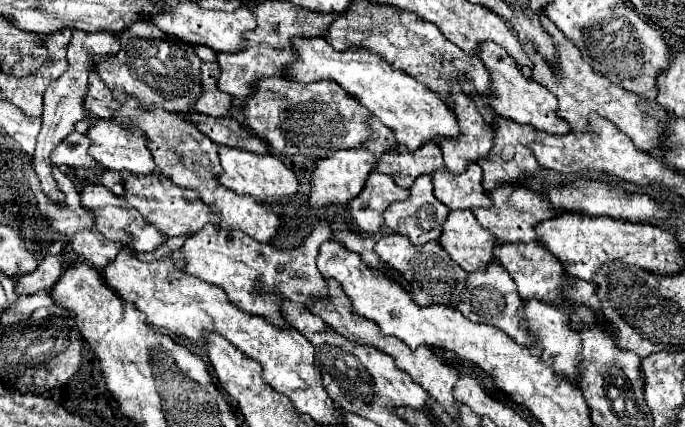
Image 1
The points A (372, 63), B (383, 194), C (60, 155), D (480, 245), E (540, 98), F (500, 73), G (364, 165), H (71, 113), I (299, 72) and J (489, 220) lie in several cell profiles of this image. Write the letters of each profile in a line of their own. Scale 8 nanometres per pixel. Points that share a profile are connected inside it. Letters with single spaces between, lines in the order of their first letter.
A I
B
C
D
E F
G
H
J

